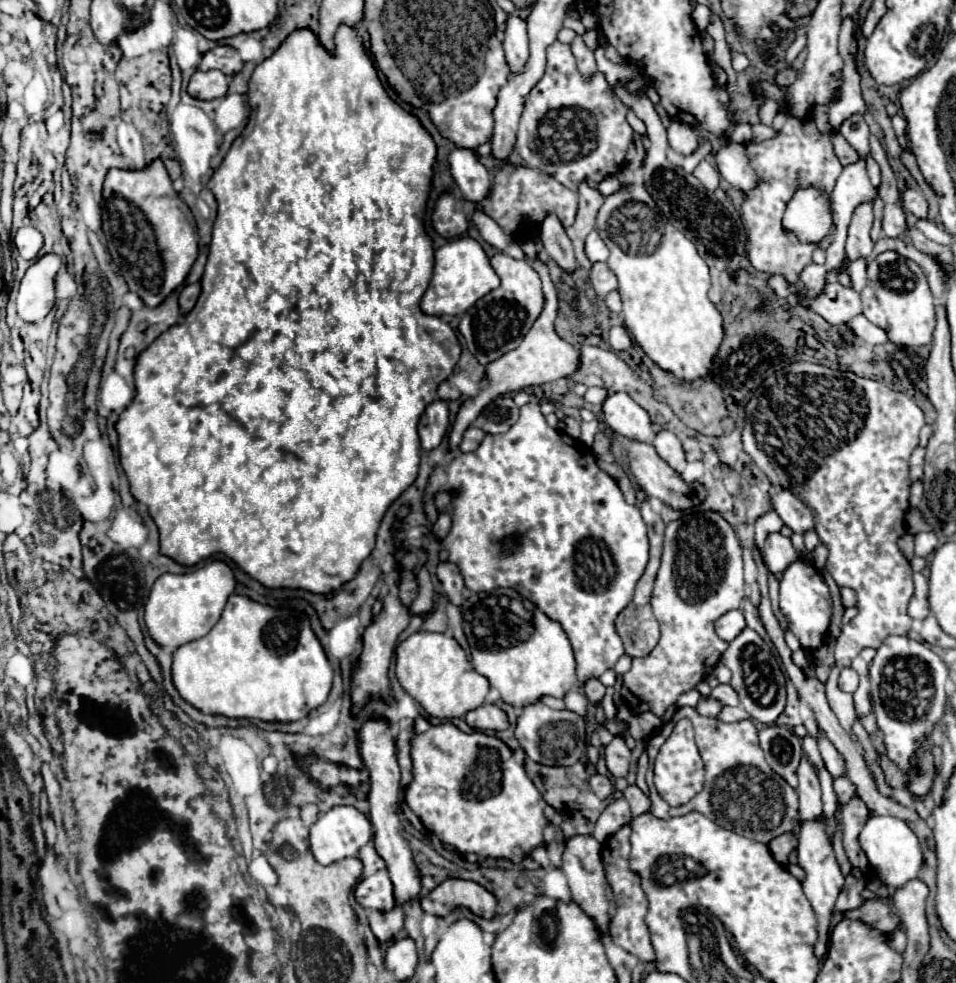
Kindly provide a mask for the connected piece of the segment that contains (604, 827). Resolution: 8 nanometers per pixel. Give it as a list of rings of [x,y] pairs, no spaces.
[[[624,798],[620,800],[614,800],[598,818],[596,822],[596,828],[594,828],[594,838],[598,842],[606,842],[610,836],[614,836],[622,826],[630,824],[632,822],[632,812],[630,812],[630,806]]]

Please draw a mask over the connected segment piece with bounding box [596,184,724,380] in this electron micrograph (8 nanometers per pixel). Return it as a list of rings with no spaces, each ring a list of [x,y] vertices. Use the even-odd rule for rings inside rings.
[[[644,184],[622,186],[614,194],[610,194],[598,212],[596,230],[600,238],[604,238],[610,250],[608,266],[618,278],[618,292],[624,306],[622,318],[630,336],[636,340],[636,344],[646,352],[646,356],[652,362],[672,372],[674,376],[682,380],[704,378],[722,342],[724,332],[722,332],[722,316],[708,298],[710,270],[708,264],[698,254],[696,246],[680,230],[676,230],[670,222],[662,218],[660,208],[646,192]]]

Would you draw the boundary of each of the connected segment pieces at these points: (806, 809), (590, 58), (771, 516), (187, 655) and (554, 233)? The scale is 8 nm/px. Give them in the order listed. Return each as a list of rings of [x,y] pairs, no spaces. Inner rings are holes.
[[[802,758],[798,768],[798,796],[800,796],[800,822],[814,822],[822,816],[822,792],[814,766]]]
[[[580,36],[572,42],[572,52],[574,52],[574,56],[576,56],[578,70],[580,70],[586,78],[592,78],[594,74],[598,74],[596,60],[594,60],[594,52],[592,52],[584,42],[582,42]]]
[[[766,512],[764,516],[760,516],[756,520],[756,548],[762,552],[762,544],[766,540],[766,536],[772,532],[778,532],[782,526],[784,526],[784,522],[776,512]]]
[[[232,594],[228,598],[228,604],[222,612],[222,618],[218,620],[218,624],[200,640],[192,640],[184,646],[180,646],[176,652],[174,652],[174,662],[172,662],[172,680],[174,680],[174,686],[178,688],[180,696],[194,704],[198,710],[206,712],[206,714],[222,714],[222,716],[228,716],[228,718],[258,718],[258,720],[266,720],[266,722],[292,722],[292,720],[300,720],[304,718],[308,712],[312,712],[314,708],[318,708],[320,704],[326,702],[328,694],[330,694],[330,688],[332,688],[332,680],[334,680],[334,670],[330,666],[330,660],[326,658],[324,654],[324,648],[320,644],[320,640],[316,638],[314,630],[312,630],[312,624],[310,624],[310,618],[300,612],[300,610],[282,610],[282,608],[274,608],[274,606],[266,606],[266,604],[260,604],[248,596],[240,596],[240,594]]]
[[[546,216],[546,220],[542,222],[540,228],[540,238],[544,244],[546,254],[566,272],[576,272],[580,268],[576,256],[574,256],[574,248],[570,244],[570,238],[566,236],[562,224],[558,224],[556,216]]]

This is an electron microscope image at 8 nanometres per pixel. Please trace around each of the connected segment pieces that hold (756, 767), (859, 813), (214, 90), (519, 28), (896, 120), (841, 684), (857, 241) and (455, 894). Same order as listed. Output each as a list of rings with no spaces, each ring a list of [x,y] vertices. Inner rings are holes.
[[[678,708],[674,718],[666,722],[658,732],[662,736],[668,736],[676,724],[676,720],[688,718],[694,726],[696,734],[696,744],[700,750],[700,756],[704,760],[706,768],[706,782],[704,788],[688,802],[682,806],[672,808],[668,802],[662,802],[660,794],[654,788],[654,770],[652,766],[648,768],[646,782],[650,786],[650,812],[658,818],[672,818],[672,816],[682,816],[692,810],[708,816],[712,822],[718,826],[732,830],[740,836],[746,836],[756,842],[768,844],[772,838],[792,832],[796,826],[796,816],[790,812],[788,814],[788,804],[784,802],[784,796],[796,796],[796,790],[782,780],[768,764],[764,758],[764,752],[758,744],[758,728],[754,726],[752,720],[744,722],[734,722],[734,724],[724,724],[718,722],[716,718],[704,718],[694,712],[694,708]]]
[[[852,798],[846,806],[840,808],[842,814],[842,844],[844,844],[844,852],[850,860],[850,864],[854,868],[858,868],[864,876],[870,874],[870,864],[868,858],[864,854],[864,850],[858,844],[858,834],[864,828],[866,820],[870,818],[870,812],[866,808],[866,804],[862,804],[862,800]]]
[[[196,70],[188,84],[188,94],[200,100],[214,100],[226,96],[228,76],[218,70]]]
[[[508,14],[506,30],[504,30],[504,54],[510,66],[510,74],[518,72],[522,64],[526,64],[528,56],[528,36],[526,36],[526,22],[520,16]]]
[[[902,114],[892,116],[892,128],[894,128],[894,132],[896,132],[896,138],[898,138],[900,146],[904,150],[908,150],[908,138],[906,138],[906,120],[904,120],[904,116],[902,116]]]
[[[842,668],[840,670],[840,676],[838,676],[838,688],[842,692],[856,692],[858,690],[858,674],[852,670],[852,668]]]
[[[860,204],[850,220],[848,226],[848,240],[846,240],[846,256],[848,260],[856,258],[866,258],[872,252],[872,238],[870,238],[870,228],[872,228],[872,204]]]
[[[450,878],[438,884],[428,896],[420,900],[422,910],[434,916],[446,916],[456,906],[466,906],[474,914],[492,918],[496,914],[496,898],[484,886],[472,880]]]

